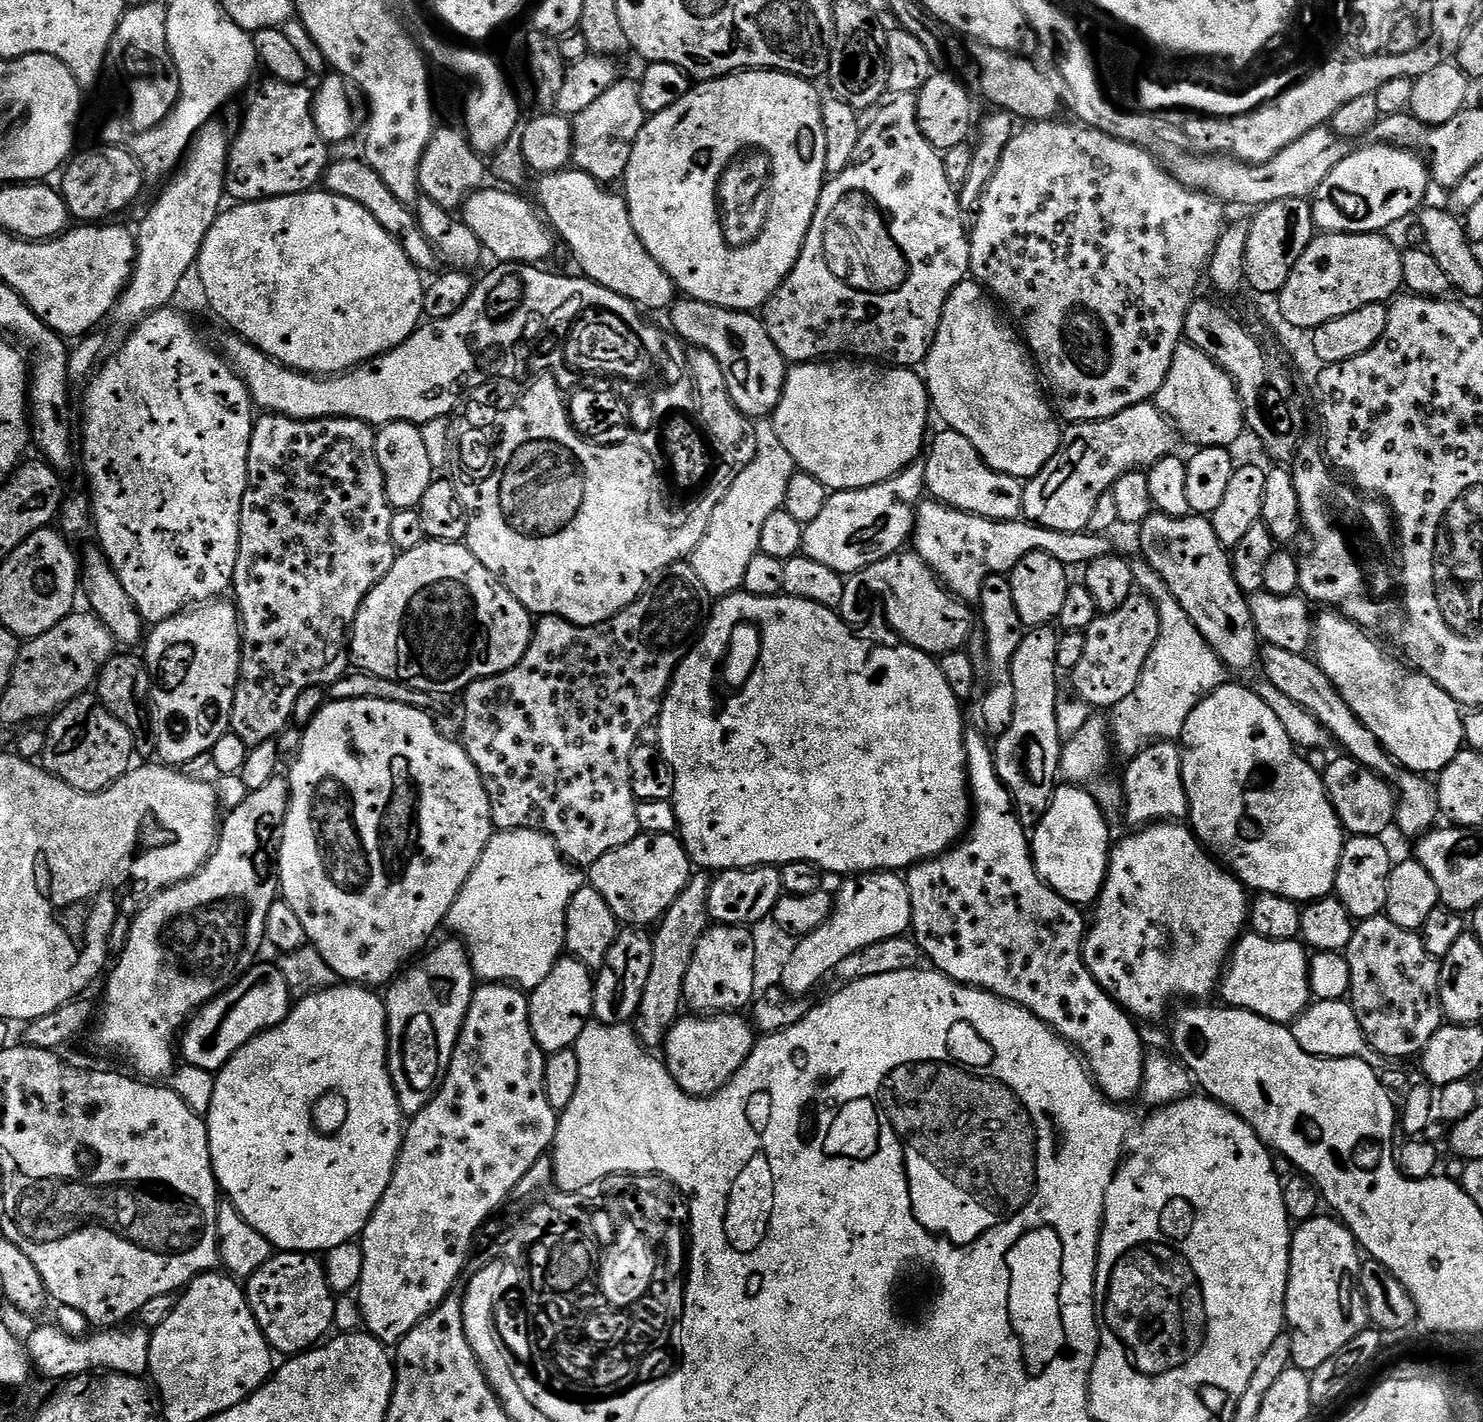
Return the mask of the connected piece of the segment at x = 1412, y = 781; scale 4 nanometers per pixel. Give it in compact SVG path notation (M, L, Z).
M1265 643L1261 647L1258 664L1261 669L1264 667L1263 679L1267 683L1282 690L1282 694L1286 694L1290 702L1298 702L1302 710L1315 716L1316 720L1327 729L1331 739L1335 743L1337 740L1344 747L1341 749L1353 760L1357 760L1361 766L1370 769L1371 772L1377 772L1392 785L1398 797L1394 824L1397 829L1400 827L1402 835L1419 838L1437 823L1436 816L1441 815L1441 810L1440 799L1436 796L1436 784L1428 781L1431 779L1427 775L1401 768L1389 756L1388 751L1378 742L1378 738L1374 738L1368 727L1352 713L1350 706L1346 706L1342 694L1338 694L1334 682L1326 678L1326 674L1315 659L1298 652L1282 650L1282 646Z

